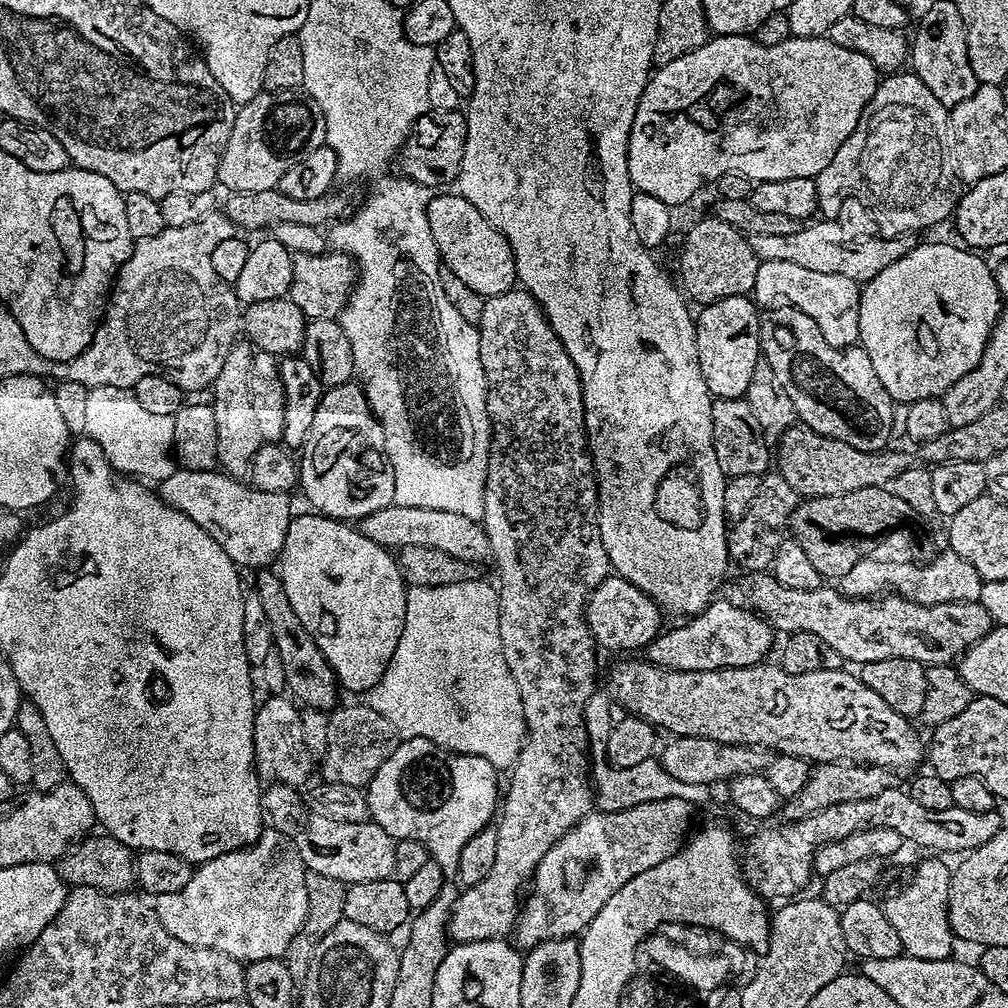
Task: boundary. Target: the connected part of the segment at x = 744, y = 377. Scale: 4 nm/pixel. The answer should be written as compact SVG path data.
M751 295L735 296L734 298L722 298L713 304L703 305L699 309L698 315L695 317L696 322L696 345L698 346L698 366L702 366L702 378L706 378L706 386L710 390L710 394L717 400L722 398L738 398L739 396L747 397L748 387L750 386L750 378L754 375L754 366L762 359L760 351L760 317L761 309L758 307L755 299Z

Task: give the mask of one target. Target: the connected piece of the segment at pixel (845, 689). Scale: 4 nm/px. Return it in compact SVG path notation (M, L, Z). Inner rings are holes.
M624 658L620 665L612 672L608 684L612 687L610 696L617 705L621 704L625 709L625 713L633 716L640 716L643 720L649 720L660 730L665 728L666 731L672 732L673 737L677 736L697 736L698 738L710 738L714 742L722 742L723 744L750 744L765 750L771 750L776 754L786 756L797 756L809 762L851 762L853 764L873 764L874 766L882 766L883 768L891 768L893 770L901 770L900 768L912 768L920 759L925 759L926 744L920 741L920 736L916 733L916 728L909 717L898 714L898 710L894 710L890 706L886 706L886 702L882 702L882 698L878 698L878 694L874 694L874 690L870 690L870 686L866 686L860 681L859 675L855 671L844 672L840 668L834 670L814 670L810 674L790 674L785 668L780 667L779 663L761 662L754 666L742 666L741 668L719 668L718 670L702 670L695 672L694 670L674 670L668 671L667 668L660 668L656 664L648 663L647 659L632 660L636 658Z

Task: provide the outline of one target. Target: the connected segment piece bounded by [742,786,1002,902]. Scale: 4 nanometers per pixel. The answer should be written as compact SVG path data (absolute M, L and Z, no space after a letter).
M897 786L890 790L882 790L882 794L874 794L874 798L862 798L858 802L842 802L838 806L830 806L824 812L815 812L804 820L795 822L780 822L777 828L764 828L756 832L748 840L748 853L742 856L742 871L751 887L755 888L765 901L784 902L789 898L796 898L808 884L808 879L814 876L814 865L816 863L816 851L823 844L829 844L831 840L841 840L855 832L870 830L871 828L889 828L898 830L902 838L909 845L917 844L920 848L934 848L935 853L960 852L967 854L973 852L978 846L990 842L994 834L998 834L1002 827L999 811L975 812L974 810L962 810L953 806L950 810L926 810L926 806L914 802L911 791L902 790Z

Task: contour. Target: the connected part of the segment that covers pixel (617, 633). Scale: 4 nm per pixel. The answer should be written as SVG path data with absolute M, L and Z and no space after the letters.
M609 574L604 581L588 597L586 615L588 628L592 631L592 637L597 645L608 652L624 652L620 654L632 654L635 648L647 649L648 645L660 635L661 605L648 596L638 586L634 586L621 576Z

